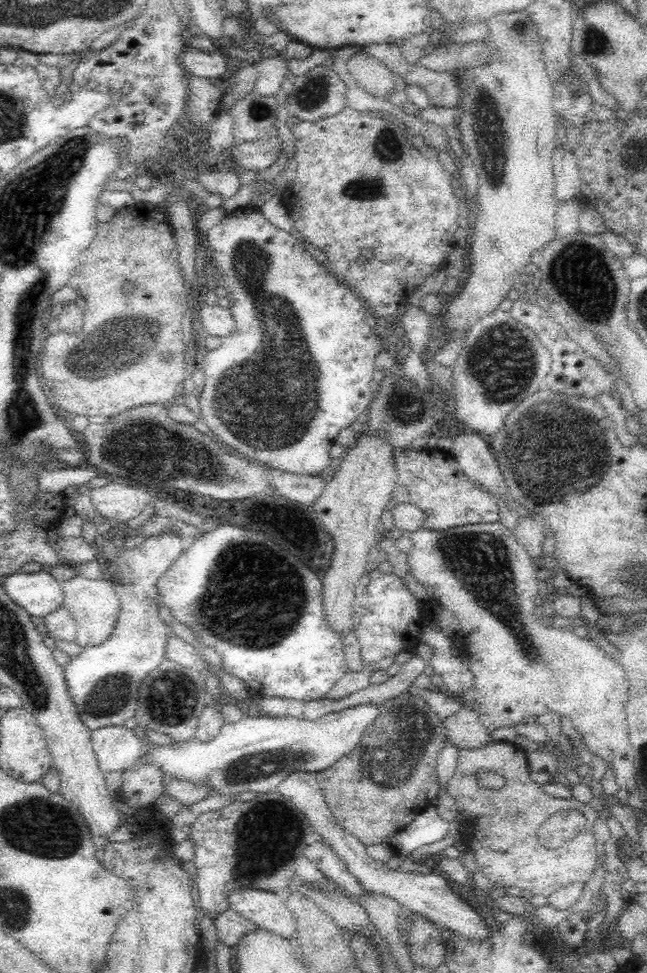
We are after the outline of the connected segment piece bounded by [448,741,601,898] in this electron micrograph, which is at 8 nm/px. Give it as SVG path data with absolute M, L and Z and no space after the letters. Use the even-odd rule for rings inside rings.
M493 741L490 742L490 744L486 744L484 748L475 748L475 749L458 749L458 758L457 758L457 766L456 766L456 772L454 772L454 776L450 778L448 782L448 793L450 793L450 796L454 798L457 810L459 811L459 814L467 814L468 818L464 822L464 831L462 834L462 839L460 844L463 846L463 849L466 850L467 852L472 852L472 854L475 857L476 864L478 864L478 871L484 873L486 875L486 878L490 881L491 884L496 885L500 888L503 887L514 887L514 888L519 888L522 892L528 894L528 895L540 895L543 897L550 897L556 890L559 890L560 888L563 888L564 886L570 885L570 884L575 884L576 882L580 883L586 883L595 873L595 870L597 869L598 861L597 861L597 851L596 851L596 842L595 842L595 837L593 834L593 826L598 818L601 817L601 814L596 812L594 808L592 808L588 804L584 804L583 802L578 802L576 799L571 798L571 799L564 799L564 798L556 798L552 797L551 795L548 795L547 793L544 793L540 786L542 784L532 781L530 779L529 774L529 766L528 766L528 759L526 758L526 755L522 749L517 748L516 745L512 742L504 742L504 741ZM482 770L487 770L490 772L496 772L504 778L506 781L505 785L498 789L498 790L493 790L493 789L486 789L484 787L480 787L478 785L478 781L475 780L475 777L478 776L478 772L482 772ZM568 810L575 810L583 814L586 819L586 825L583 828L582 831L574 838L573 840L563 844L560 848L555 849L555 850L548 850L546 849L539 841L539 838L537 837L537 831L540 829L541 825L546 822L551 816L556 814L556 812L561 812L561 811L568 811Z

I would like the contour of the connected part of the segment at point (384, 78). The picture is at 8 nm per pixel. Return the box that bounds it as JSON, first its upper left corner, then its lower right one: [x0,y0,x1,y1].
[346,53,392,98]

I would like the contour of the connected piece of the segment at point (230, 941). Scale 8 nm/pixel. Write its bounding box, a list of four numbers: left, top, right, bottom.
[213,909,258,947]

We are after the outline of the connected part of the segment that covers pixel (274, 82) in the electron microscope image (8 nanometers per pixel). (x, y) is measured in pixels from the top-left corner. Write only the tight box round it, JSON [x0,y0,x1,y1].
[253,57,289,96]

